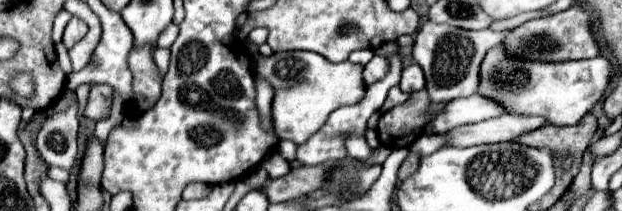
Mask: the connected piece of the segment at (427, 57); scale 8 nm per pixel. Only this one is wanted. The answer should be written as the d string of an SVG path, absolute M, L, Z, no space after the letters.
M430 19L422 23L416 33L412 57L424 69L426 75L426 91L430 95L430 103L446 103L456 97L468 97L476 93L478 87L478 69L486 55L486 51L506 39L506 31L468 31L468 29L454 29L452 25L438 25Z

